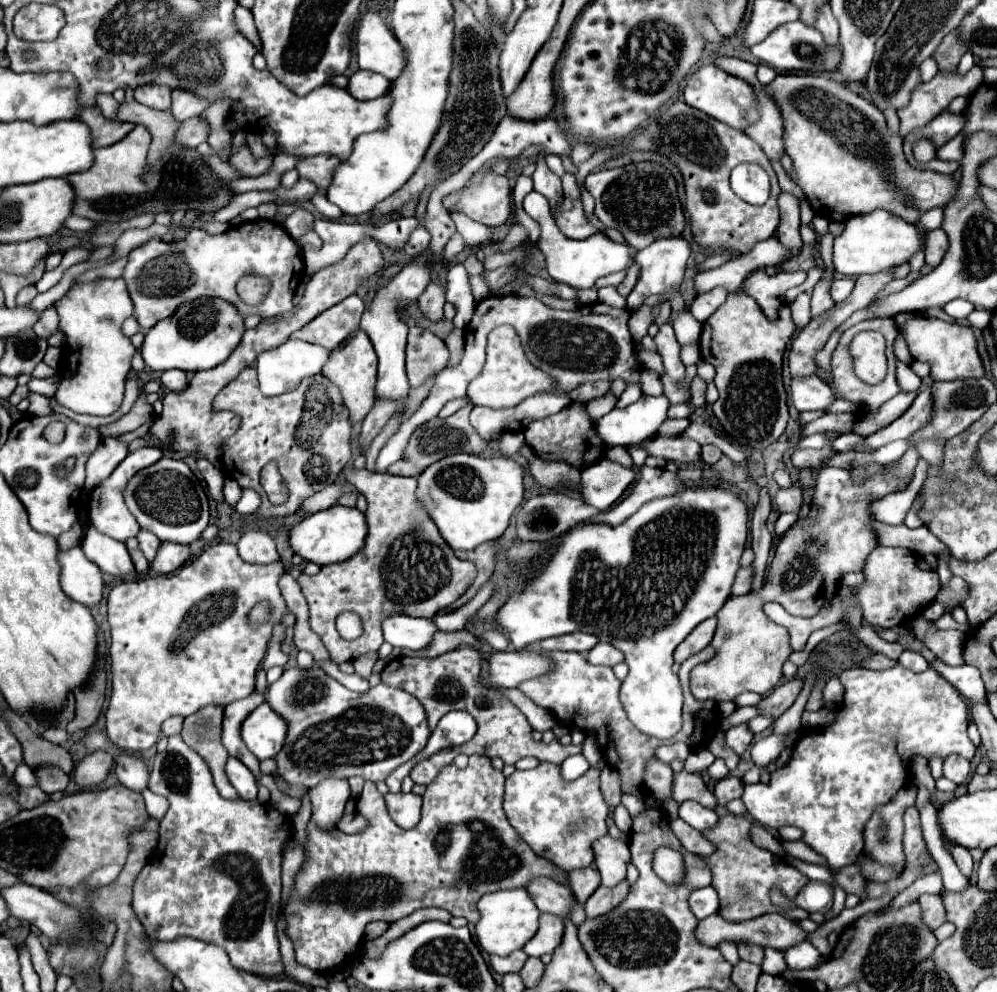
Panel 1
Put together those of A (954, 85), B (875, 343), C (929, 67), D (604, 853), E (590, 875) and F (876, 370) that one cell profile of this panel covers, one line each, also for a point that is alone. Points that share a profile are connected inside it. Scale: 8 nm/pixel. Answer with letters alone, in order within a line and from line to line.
A
B F
C
D
E

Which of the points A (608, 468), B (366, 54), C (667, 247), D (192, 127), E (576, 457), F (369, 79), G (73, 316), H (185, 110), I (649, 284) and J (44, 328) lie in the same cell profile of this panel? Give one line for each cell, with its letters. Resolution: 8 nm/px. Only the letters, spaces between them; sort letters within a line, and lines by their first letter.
A
B
C I
D
E
F
G
H
J

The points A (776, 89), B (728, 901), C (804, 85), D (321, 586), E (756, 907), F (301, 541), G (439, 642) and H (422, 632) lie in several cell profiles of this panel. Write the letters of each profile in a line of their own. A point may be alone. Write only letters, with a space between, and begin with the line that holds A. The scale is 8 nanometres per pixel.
A C
B E
D
F
G
H

